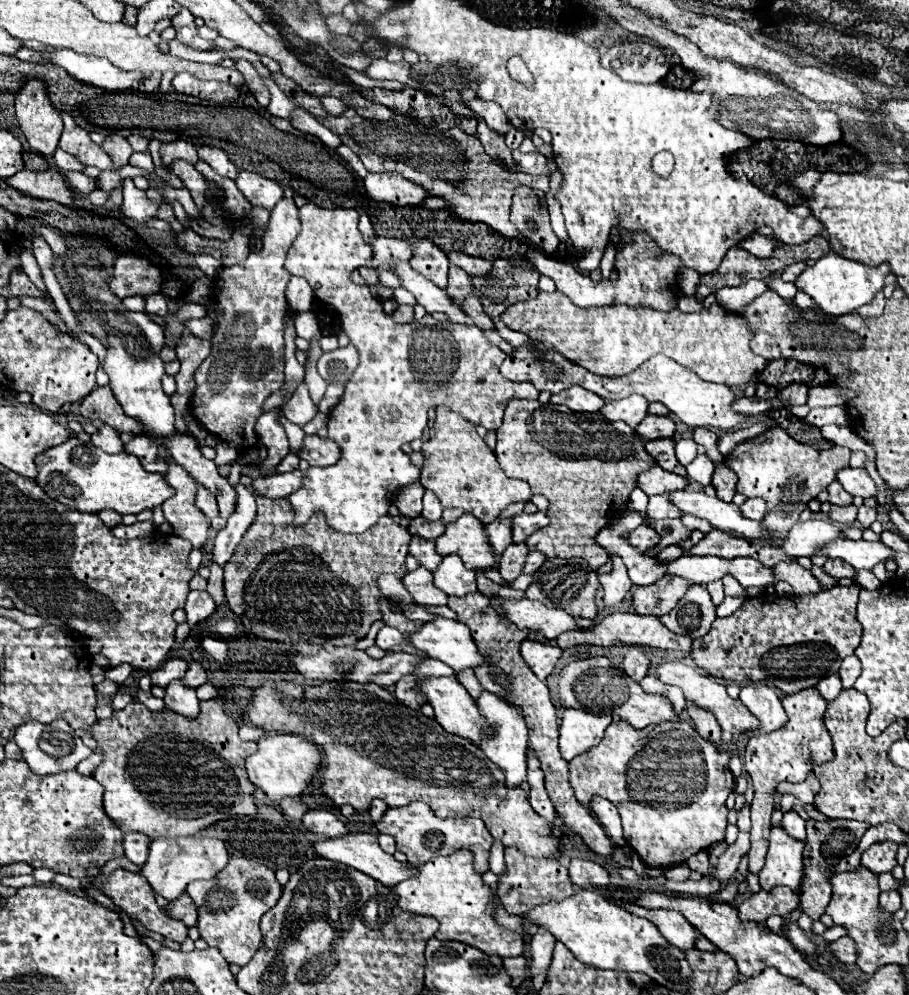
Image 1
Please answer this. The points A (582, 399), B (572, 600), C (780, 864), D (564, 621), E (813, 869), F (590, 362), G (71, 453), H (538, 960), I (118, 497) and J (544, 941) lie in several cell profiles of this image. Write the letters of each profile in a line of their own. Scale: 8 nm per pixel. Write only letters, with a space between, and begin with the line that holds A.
A
B
C
D
E
F
G I
H J

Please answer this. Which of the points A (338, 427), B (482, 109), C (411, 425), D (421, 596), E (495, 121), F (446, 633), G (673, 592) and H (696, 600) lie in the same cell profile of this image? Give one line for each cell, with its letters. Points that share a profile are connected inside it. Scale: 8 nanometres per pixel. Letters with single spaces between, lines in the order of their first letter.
A C
B E
D
F
G
H

